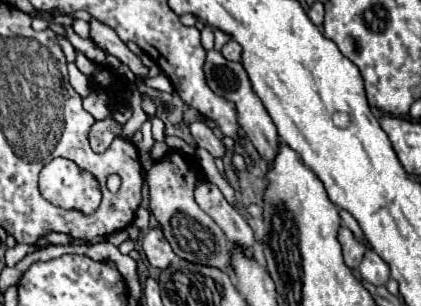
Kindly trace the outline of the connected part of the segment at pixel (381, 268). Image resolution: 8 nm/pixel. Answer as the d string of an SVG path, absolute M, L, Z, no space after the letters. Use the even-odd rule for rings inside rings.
M367 251L361 267L359 267L359 273L363 275L365 281L373 283L373 285L385 285L389 281L389 267L387 263L375 253L375 251Z

